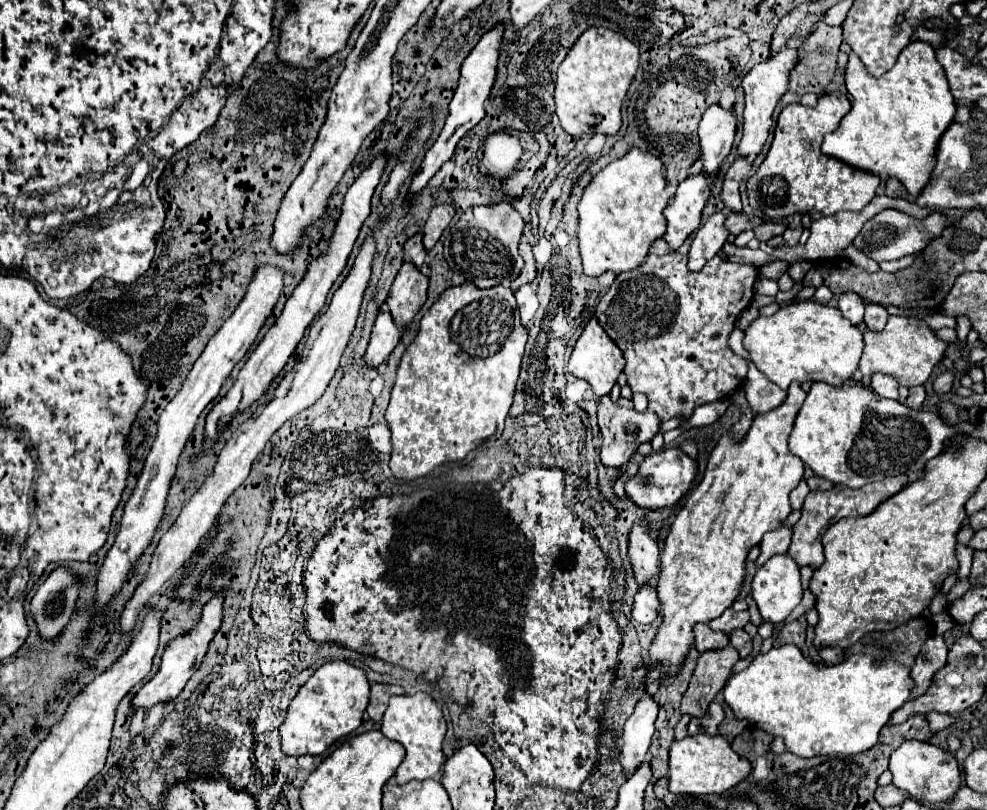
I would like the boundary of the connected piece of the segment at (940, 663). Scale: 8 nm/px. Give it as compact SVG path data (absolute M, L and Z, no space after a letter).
M930 637L922 645L922 651L916 657L916 665L910 671L910 677L916 685L916 689L912 691L912 699L926 695L928 685L932 685L932 677L946 665L946 655L948 655L948 649L942 637Z

